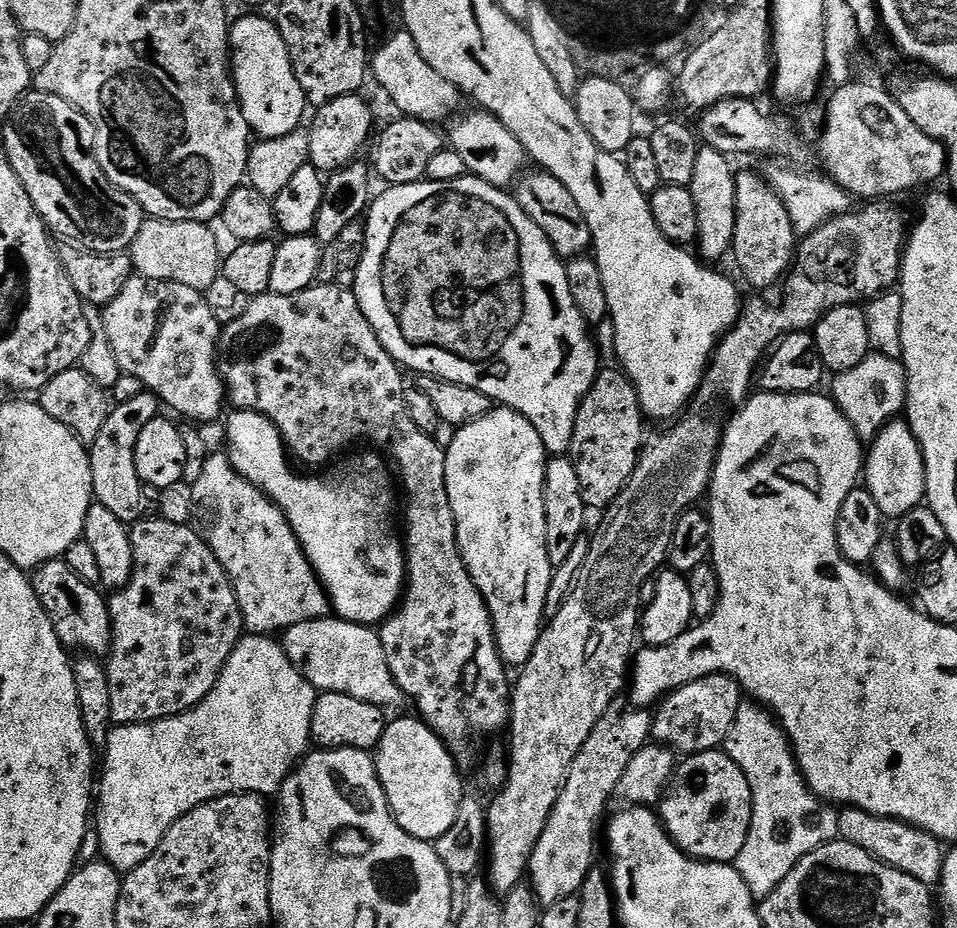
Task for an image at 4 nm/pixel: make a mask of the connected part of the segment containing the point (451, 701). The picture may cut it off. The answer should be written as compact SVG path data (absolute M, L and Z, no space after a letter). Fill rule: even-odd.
M317 282L311 288L302 290L298 294L290 294L289 296L265 294L255 297L249 304L252 305L233 324L225 323L223 325L218 345L218 371L223 379L226 396L231 407L245 412L257 412L265 416L280 431L280 436L284 439L285 449L295 459L297 456L302 463L309 464L312 467L309 469L312 470L319 469L316 468L319 464L326 463L335 452L350 447L355 440L369 440L372 444L388 444L388 452L392 455L393 460L391 463L394 468L394 463L396 463L396 468L400 471L401 478L404 479L404 492L408 495L408 540L406 536L406 587L402 603L378 628L382 650L386 650L386 666L390 666L390 674L394 674L394 682L405 697L416 703L416 708L420 711L417 712L419 719L423 720L447 744L448 751L456 758L456 767L461 770L472 768L476 764L476 751L479 750L480 743L487 736L496 736L503 728L505 731L509 727L512 719L513 685L510 683L510 676L508 680L509 669L503 658L500 657L500 648L496 645L492 612L488 609L488 603L482 598L478 586L474 586L460 553L458 538L456 537L454 510L450 506L450 498L446 490L445 450L438 446L434 436L427 436L422 430L418 430L418 426L414 426L414 418L410 418L410 414L406 410L406 398L404 397L406 383L404 384L403 378L400 377L402 369L382 346L382 342L378 342L366 314L362 314L362 306L352 288L342 288L336 282L332 282L332 284Z

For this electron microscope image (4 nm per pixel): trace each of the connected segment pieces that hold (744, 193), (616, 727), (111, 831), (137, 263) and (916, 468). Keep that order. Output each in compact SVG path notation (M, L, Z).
M740 172L736 176L736 225L734 226L734 242L731 255L736 256L736 264L740 272L756 288L772 288L785 279L791 269L792 262L798 247L798 237L794 226L790 222L790 214L786 206L780 201L780 195L767 179L755 176L752 172Z
M618 698L606 714L598 718L598 726L590 730L590 738L586 738L582 750L578 750L578 758L574 758L570 766L566 786L562 786L562 794L558 794L558 802L546 822L546 830L542 830L538 846L534 846L534 854L528 863L528 876L534 894L544 908L579 893L582 882L586 882L588 872L594 866L596 835L602 832L600 815L614 800L616 787L618 782L622 782L626 766L630 766L632 754L649 743L653 713L635 706L627 707L624 708L623 699Z
M241 642L234 650L234 654L230 654L214 690L210 690L207 698L196 708L191 708L180 716L171 716L169 720L156 720L152 724L121 724L113 727L112 733L108 736L108 743L102 748L104 764L102 760L102 771L98 776L98 803L94 808L94 829L100 836L100 856L103 863L115 868L121 874L130 873L138 866L142 866L142 862L146 862L146 858L150 858L150 854L154 854L154 850L158 850L166 830L170 830L170 826L174 826L174 822L178 822L178 818L190 814L190 810L203 804L209 804L211 800L217 800L223 796L251 794L269 798L268 796L275 797L279 793L280 785L293 775L294 769L304 759L312 744L312 715L318 695L316 689L310 686L310 682L306 682L306 678L295 674L284 676L284 668L286 672L284 650L279 643L248 644L248 642Z
M149 219L130 249L135 275L145 280L178 282L207 293L222 276L220 244L208 228L207 223Z
M907 419L893 420L871 441L862 469L862 480L874 502L878 502L878 510L882 510L885 518L905 516L925 503L928 490L924 451L921 450L920 440L912 433Z

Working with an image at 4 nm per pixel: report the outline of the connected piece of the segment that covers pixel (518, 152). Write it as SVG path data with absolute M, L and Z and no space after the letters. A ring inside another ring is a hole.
M483 110L475 111L469 116L461 115L451 125L453 128L446 132L450 147L458 154L462 154L471 175L485 180L496 188L511 189L525 171L526 153L522 142L518 142L518 138L514 138L514 134L510 134L510 130L506 130L496 116L491 116L489 112Z

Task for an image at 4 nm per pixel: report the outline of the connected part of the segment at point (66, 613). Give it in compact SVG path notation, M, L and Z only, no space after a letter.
M63 559L42 564L34 572L34 587L58 638L69 649L84 648L85 653L104 658L112 646L112 619L108 600L99 587L82 582Z

